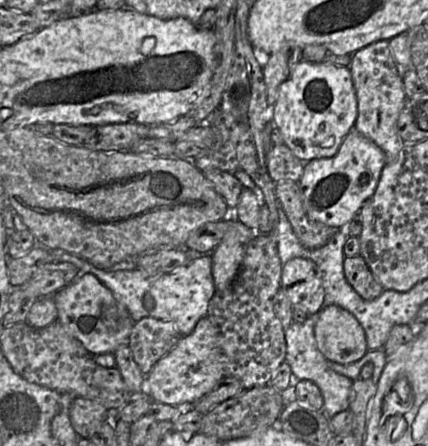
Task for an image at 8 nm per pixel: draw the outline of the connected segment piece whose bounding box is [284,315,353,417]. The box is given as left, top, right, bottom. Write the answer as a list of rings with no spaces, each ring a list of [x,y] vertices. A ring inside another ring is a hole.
[[[309,316],[304,322],[293,322],[284,330],[286,341],[285,361],[291,368],[293,378],[296,380],[310,380],[319,388],[323,396],[323,413],[328,417],[349,408],[349,395],[353,380],[339,374],[328,366],[328,361],[319,351],[315,340],[316,316]]]

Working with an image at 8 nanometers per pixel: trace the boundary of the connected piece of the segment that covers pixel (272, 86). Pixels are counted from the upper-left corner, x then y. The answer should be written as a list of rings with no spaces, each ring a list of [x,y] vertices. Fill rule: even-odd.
[[[285,46],[279,52],[271,54],[268,63],[262,67],[268,105],[274,106],[276,103],[280,85],[302,60],[302,50],[297,46]]]

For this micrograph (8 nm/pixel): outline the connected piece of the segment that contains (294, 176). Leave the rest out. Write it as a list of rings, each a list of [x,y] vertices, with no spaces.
[[[274,145],[266,153],[268,174],[275,182],[292,180],[296,183],[303,174],[304,165],[286,145]]]

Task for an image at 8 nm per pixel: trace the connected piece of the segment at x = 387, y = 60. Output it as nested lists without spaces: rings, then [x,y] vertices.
[[[389,40],[374,42],[354,54],[350,66],[353,86],[357,98],[357,118],[354,129],[373,141],[384,153],[386,163],[393,163],[404,146],[398,132],[397,122],[406,101],[402,69],[397,66]]]

